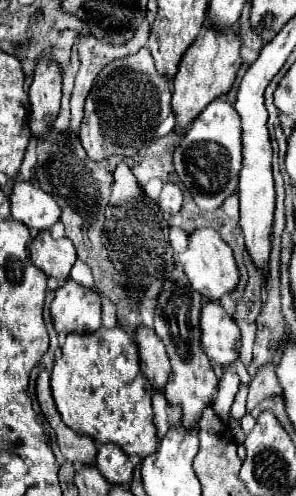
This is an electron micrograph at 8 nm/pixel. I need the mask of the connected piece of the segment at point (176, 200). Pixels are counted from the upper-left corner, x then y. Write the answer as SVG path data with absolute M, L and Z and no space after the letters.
M165 183L157 203L165 215L177 215L181 209L181 203L183 203L183 189L179 185Z

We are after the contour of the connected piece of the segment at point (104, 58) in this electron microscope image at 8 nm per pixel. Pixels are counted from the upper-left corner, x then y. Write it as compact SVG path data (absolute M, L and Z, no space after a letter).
M141 23L135 31L135 37L123 45L109 45L109 43L103 43L103 41L91 37L91 35L79 39L81 69L75 77L75 89L71 95L71 125L69 125L75 135L79 131L81 119L83 119L85 97L89 95L97 73L113 59L137 53L147 43L147 37L149 37L149 23Z

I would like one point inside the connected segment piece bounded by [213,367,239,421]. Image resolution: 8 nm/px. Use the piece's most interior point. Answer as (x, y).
(229, 385)

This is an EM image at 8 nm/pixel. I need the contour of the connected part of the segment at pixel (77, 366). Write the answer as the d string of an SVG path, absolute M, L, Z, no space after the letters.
M99 327L95 333L67 335L65 345L61 347L61 357L55 361L51 373L51 389L63 423L69 429L77 431L79 435L87 435L97 443L115 443L123 449L125 455L147 457L155 453L159 441L151 411L151 385L139 369L139 353L133 337L127 335L121 327Z

